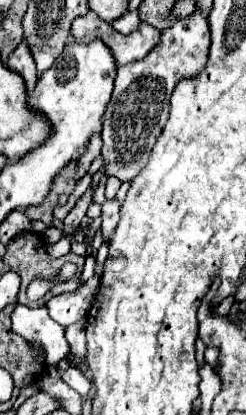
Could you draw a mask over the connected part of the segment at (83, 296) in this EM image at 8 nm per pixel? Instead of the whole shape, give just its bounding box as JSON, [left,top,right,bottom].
[46,276,100,328]

